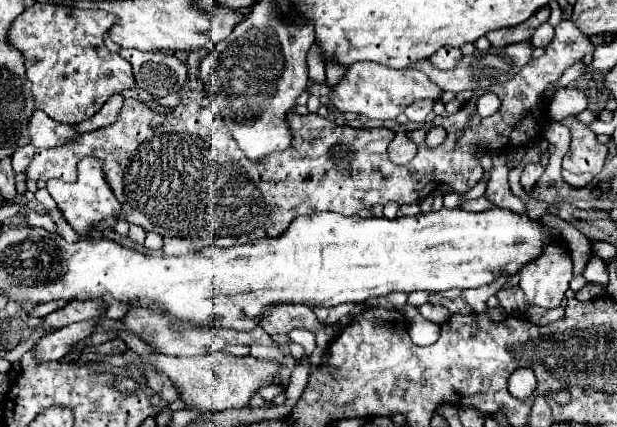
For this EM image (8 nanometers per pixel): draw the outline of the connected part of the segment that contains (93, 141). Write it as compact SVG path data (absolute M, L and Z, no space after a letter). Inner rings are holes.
M563 19L555 27L555 37L547 45L543 57L531 59L529 65L525 65L521 73L507 83L497 83L489 89L473 91L473 97L455 115L447 115L447 137L439 147L431 149L425 145L427 131L437 123L425 125L415 131L407 131L407 137L417 145L417 155L407 165L395 165L387 157L387 147L395 137L393 129L387 129L387 127L355 129L351 125L341 127L341 125L335 125L331 119L321 117L319 113L297 115L295 111L289 113L289 129L293 135L291 147L281 153L269 155L259 165L253 165L247 159L247 155L235 145L235 139L229 135L229 129L223 125L217 105L209 97L181 99L179 105L173 107L175 113L169 113L169 115L157 113L137 99L125 99L119 119L113 125L91 131L91 133L83 133L79 139L63 147L37 149L35 159L31 161L27 169L27 177L33 181L39 181L39 179L49 181L57 177L61 181L73 183L73 179L77 179L79 159L97 157L103 161L105 179L111 191L115 193L117 201L121 203L121 211L117 219L123 219L131 225L139 225L145 231L153 231L161 237L215 237L215 235L225 237L225 235L231 235L233 229L235 233L241 235L257 227L263 227L267 231L267 237L277 237L299 215L313 215L319 211L355 215L359 209L369 209L375 203L379 205L385 205L387 201L395 201L399 205L419 203L443 183L451 185L455 193L469 191L475 183L481 181L481 165L479 165L481 153L495 153L497 149L511 153L539 139L539 135L545 131L549 123L549 117L547 117L549 99L545 91L557 83L557 79L563 75L563 71L569 65L581 61L585 53L593 53L593 49L595 47L591 39L587 35L581 35L581 31L569 19ZM485 91L493 91L501 99L499 111L491 117L479 117L475 109L477 99Z

